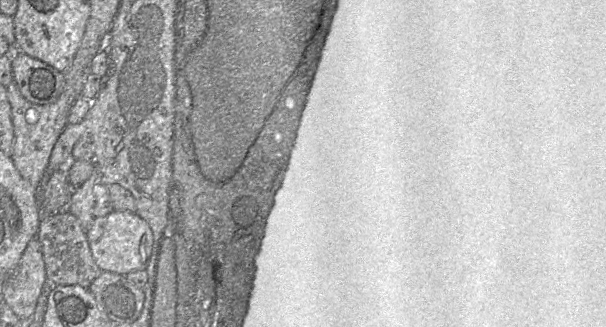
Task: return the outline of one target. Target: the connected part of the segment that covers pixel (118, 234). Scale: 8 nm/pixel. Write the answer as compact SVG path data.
M113 210L106 216L95 218L86 230L92 257L102 272L127 275L145 270L152 254L153 235L149 225L135 213Z

